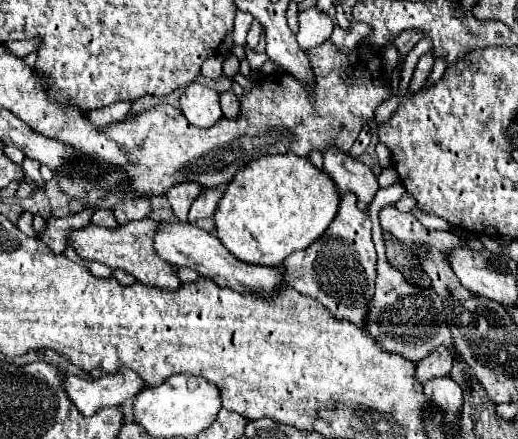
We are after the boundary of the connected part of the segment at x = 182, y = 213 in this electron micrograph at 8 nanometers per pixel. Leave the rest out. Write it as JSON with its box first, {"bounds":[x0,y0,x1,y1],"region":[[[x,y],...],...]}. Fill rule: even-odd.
{"bounds":[167,181,203,221],"region":[[[187,181],[183,185],[173,185],[167,191],[167,199],[169,199],[173,213],[179,221],[187,221],[189,207],[193,205],[193,201],[199,197],[201,191],[203,191],[203,185],[195,185],[193,181]]]}

